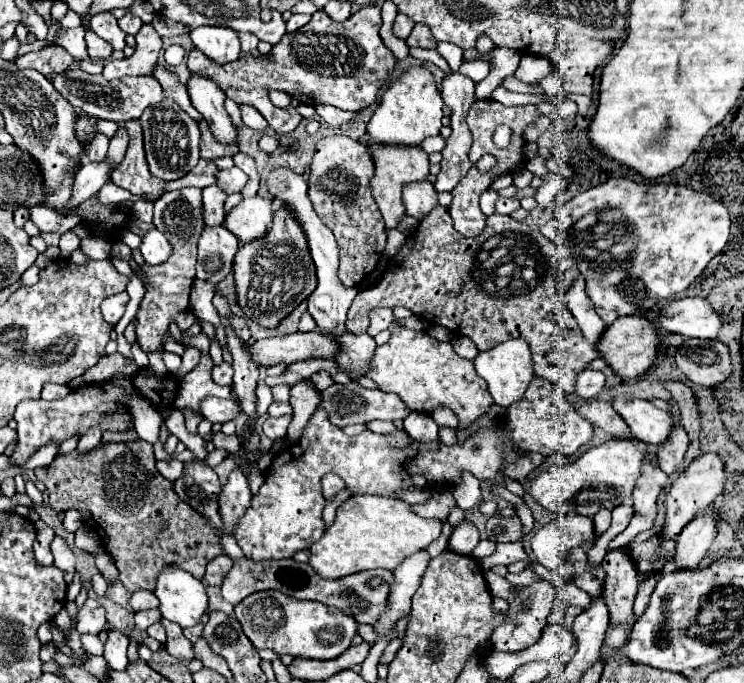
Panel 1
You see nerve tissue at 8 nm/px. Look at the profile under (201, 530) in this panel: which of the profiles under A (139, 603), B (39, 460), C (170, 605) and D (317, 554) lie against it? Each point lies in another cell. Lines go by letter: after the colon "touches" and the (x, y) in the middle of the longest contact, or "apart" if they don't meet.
A: touches (143, 590)
B: touches (48, 464)
C: touches (187, 571)
D: apart

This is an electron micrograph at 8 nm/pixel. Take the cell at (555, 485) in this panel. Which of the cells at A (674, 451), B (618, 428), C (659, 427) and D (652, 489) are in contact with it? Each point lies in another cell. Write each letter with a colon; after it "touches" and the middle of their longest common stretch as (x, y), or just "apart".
A: touches (658, 456)
B: touches (622, 437)
C: touches (643, 442)
D: touches (640, 477)

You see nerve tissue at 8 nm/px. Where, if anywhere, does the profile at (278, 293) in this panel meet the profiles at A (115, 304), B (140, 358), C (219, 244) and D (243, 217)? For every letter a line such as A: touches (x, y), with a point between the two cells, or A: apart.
A: apart
B: apart
C: touches (234, 256)
D: touches (265, 233)

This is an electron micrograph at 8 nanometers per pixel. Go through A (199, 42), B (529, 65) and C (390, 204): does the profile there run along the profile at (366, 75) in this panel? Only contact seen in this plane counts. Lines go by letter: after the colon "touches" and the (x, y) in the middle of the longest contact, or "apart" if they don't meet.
A: touches (213, 59)
B: apart
C: apart

